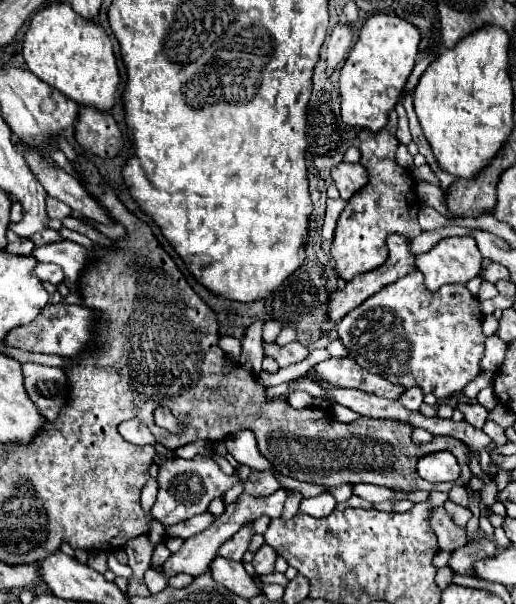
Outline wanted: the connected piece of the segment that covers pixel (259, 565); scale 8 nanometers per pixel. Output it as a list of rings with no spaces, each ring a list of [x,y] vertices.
[[[261,545],[261,549],[255,553],[253,557],[253,567],[259,575],[267,575],[267,573],[273,573],[273,567],[275,567],[275,559],[277,559],[277,553],[271,545]]]

